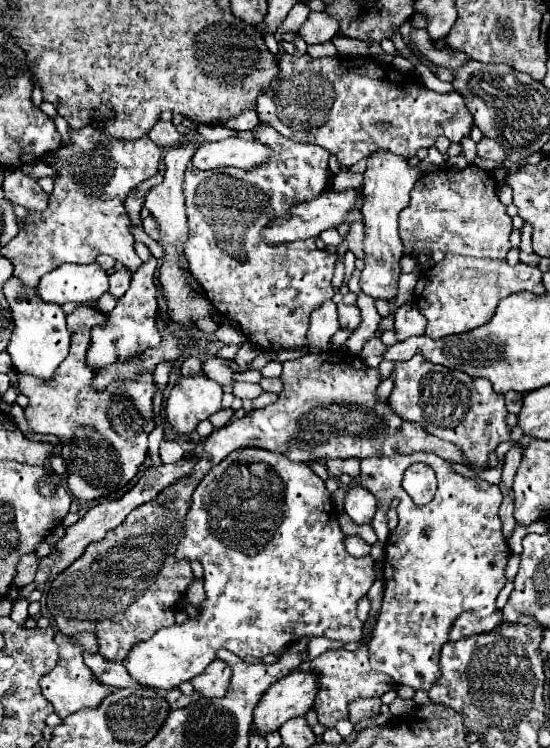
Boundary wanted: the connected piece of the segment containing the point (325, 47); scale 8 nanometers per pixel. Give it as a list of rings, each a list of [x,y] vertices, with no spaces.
[[[331,41],[317,43],[317,45],[309,45],[307,53],[311,57],[315,57],[315,59],[321,59],[321,57],[339,57],[339,53],[337,53],[337,49],[335,49],[335,45]]]

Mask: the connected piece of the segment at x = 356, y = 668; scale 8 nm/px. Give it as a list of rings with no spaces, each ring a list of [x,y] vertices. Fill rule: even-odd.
[[[361,645],[357,651],[345,651],[345,649],[325,651],[317,659],[301,663],[299,669],[313,669],[313,671],[319,673],[319,693],[315,697],[313,709],[319,715],[319,723],[323,723],[325,727],[335,727],[335,723],[339,719],[345,719],[347,717],[347,703],[351,699],[359,699],[359,697],[381,697],[391,687],[395,687],[395,681],[389,675],[377,673],[377,671],[371,669],[367,645]]]

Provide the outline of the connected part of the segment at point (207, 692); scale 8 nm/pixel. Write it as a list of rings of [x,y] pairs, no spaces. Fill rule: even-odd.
[[[215,659],[205,669],[205,673],[193,677],[191,683],[195,691],[199,691],[205,697],[223,697],[229,687],[229,681],[231,681],[231,667],[225,661]]]

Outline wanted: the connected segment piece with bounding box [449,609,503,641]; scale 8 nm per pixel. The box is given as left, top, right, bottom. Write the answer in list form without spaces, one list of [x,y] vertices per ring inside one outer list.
[[[499,609],[495,613],[491,613],[489,617],[473,617],[467,611],[467,613],[461,613],[461,617],[457,617],[457,621],[453,623],[449,639],[451,641],[459,641],[459,639],[465,639],[465,637],[469,637],[473,633],[491,631],[491,629],[499,627],[501,623],[503,623],[503,613]]]

